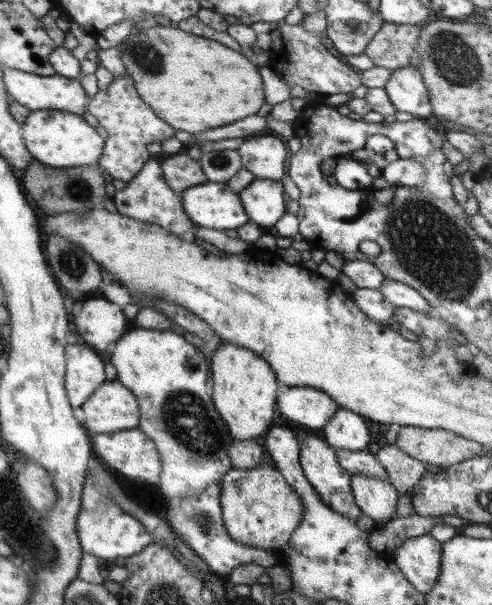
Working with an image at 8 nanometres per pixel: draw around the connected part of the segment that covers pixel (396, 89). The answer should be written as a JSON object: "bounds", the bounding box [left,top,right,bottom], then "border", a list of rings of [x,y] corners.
{"bounds":[384,66,432,120],"border":[[[407,66],[391,72],[384,91],[397,112],[431,120],[432,106],[418,69]]]}

